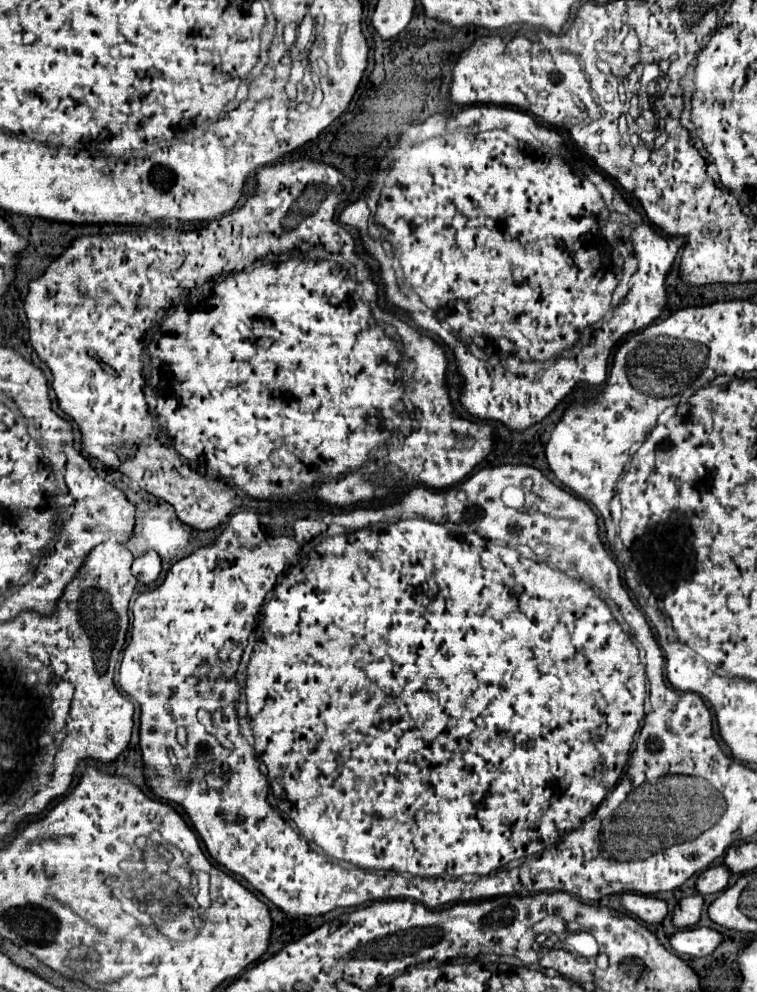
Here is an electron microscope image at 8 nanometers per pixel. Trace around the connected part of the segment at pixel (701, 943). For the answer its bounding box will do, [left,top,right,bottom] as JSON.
[668,928,722,956]

